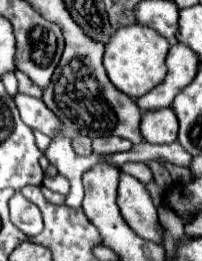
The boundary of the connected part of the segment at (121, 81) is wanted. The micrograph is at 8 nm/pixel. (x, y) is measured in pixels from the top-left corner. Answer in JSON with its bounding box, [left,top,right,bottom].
[104,24,170,98]

